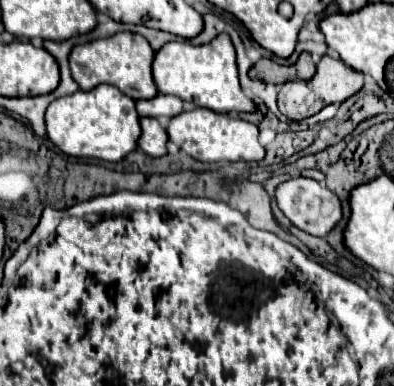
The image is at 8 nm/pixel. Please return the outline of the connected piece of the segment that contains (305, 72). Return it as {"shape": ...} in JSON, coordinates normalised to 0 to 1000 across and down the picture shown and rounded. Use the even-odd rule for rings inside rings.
{"shape":[[[774,148],[756,153],[746,174],[754,189],[751,199],[766,207],[787,207],[802,187],[802,168],[792,150],[782,153]]]}

